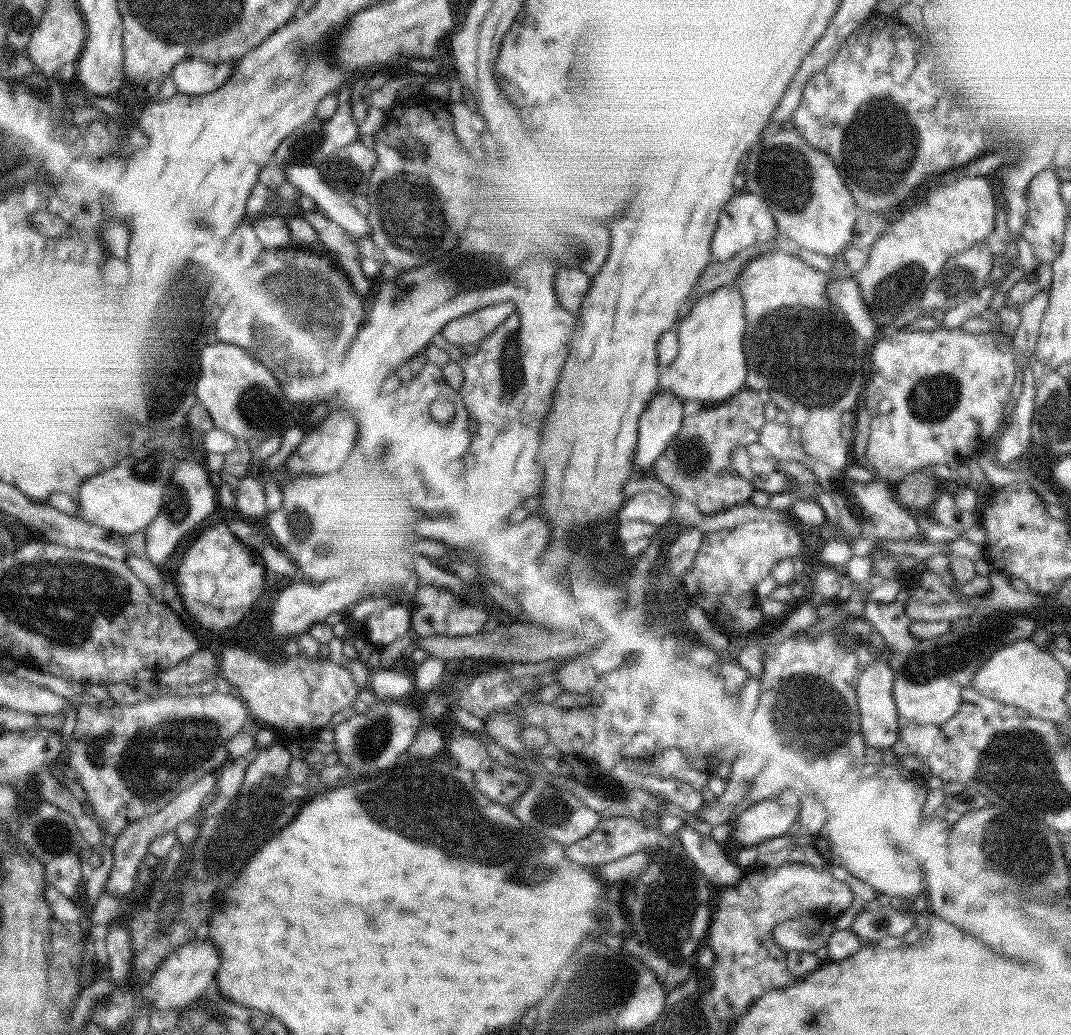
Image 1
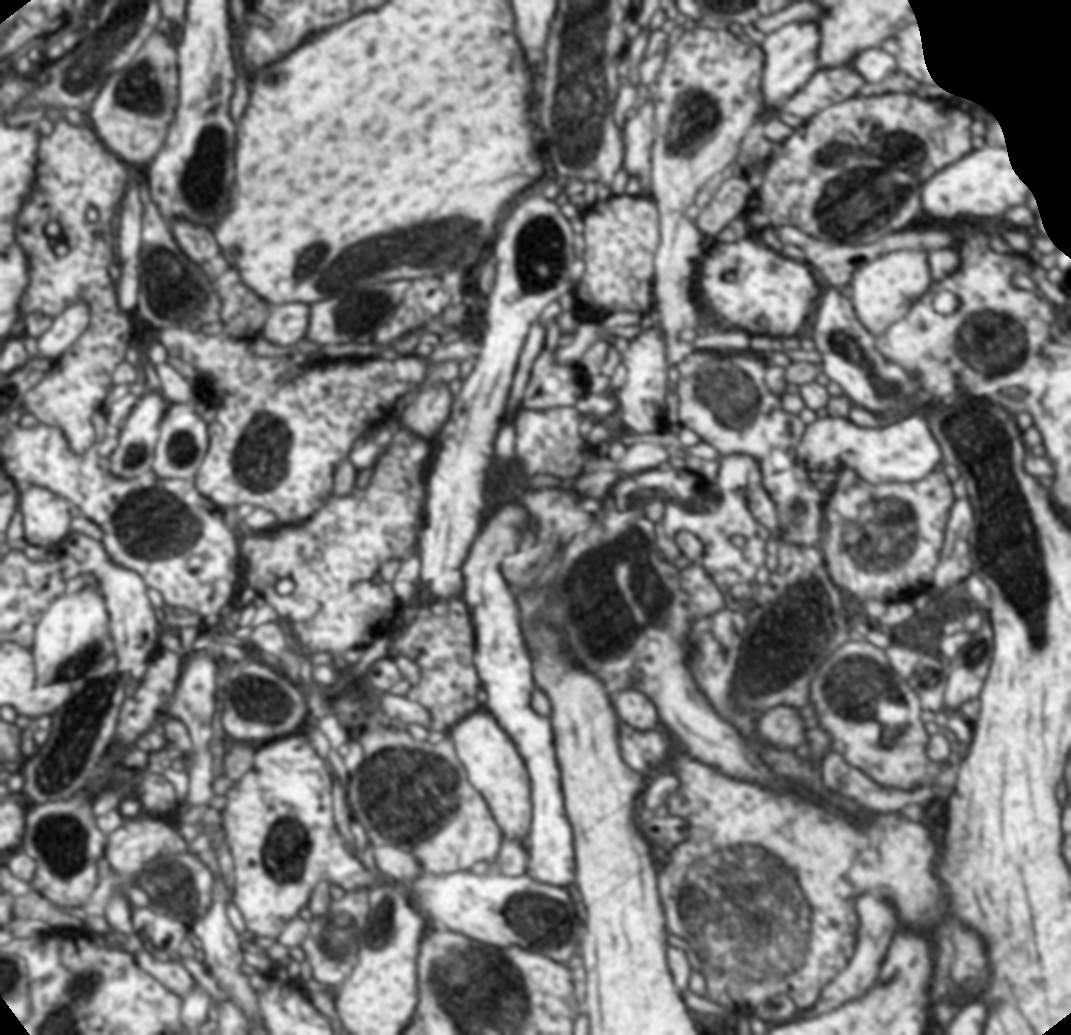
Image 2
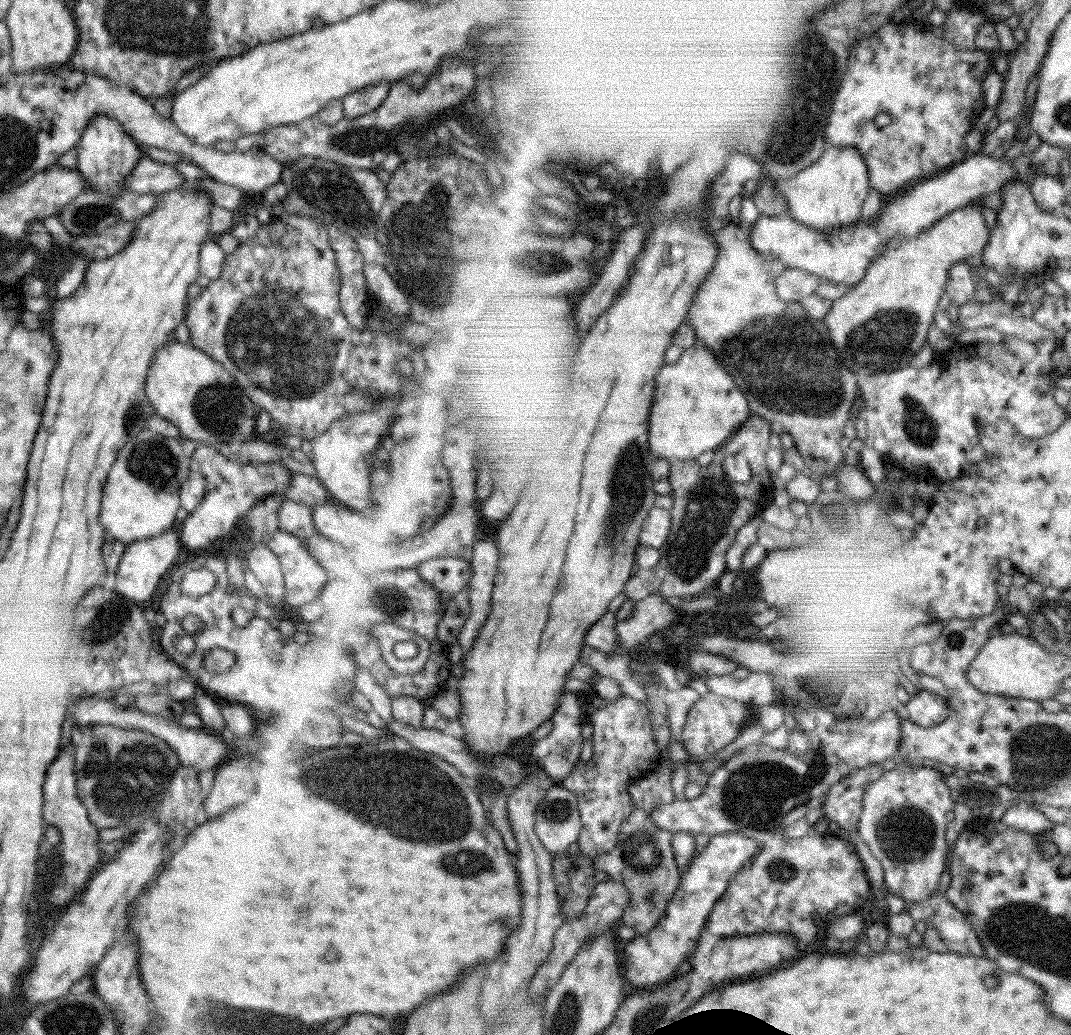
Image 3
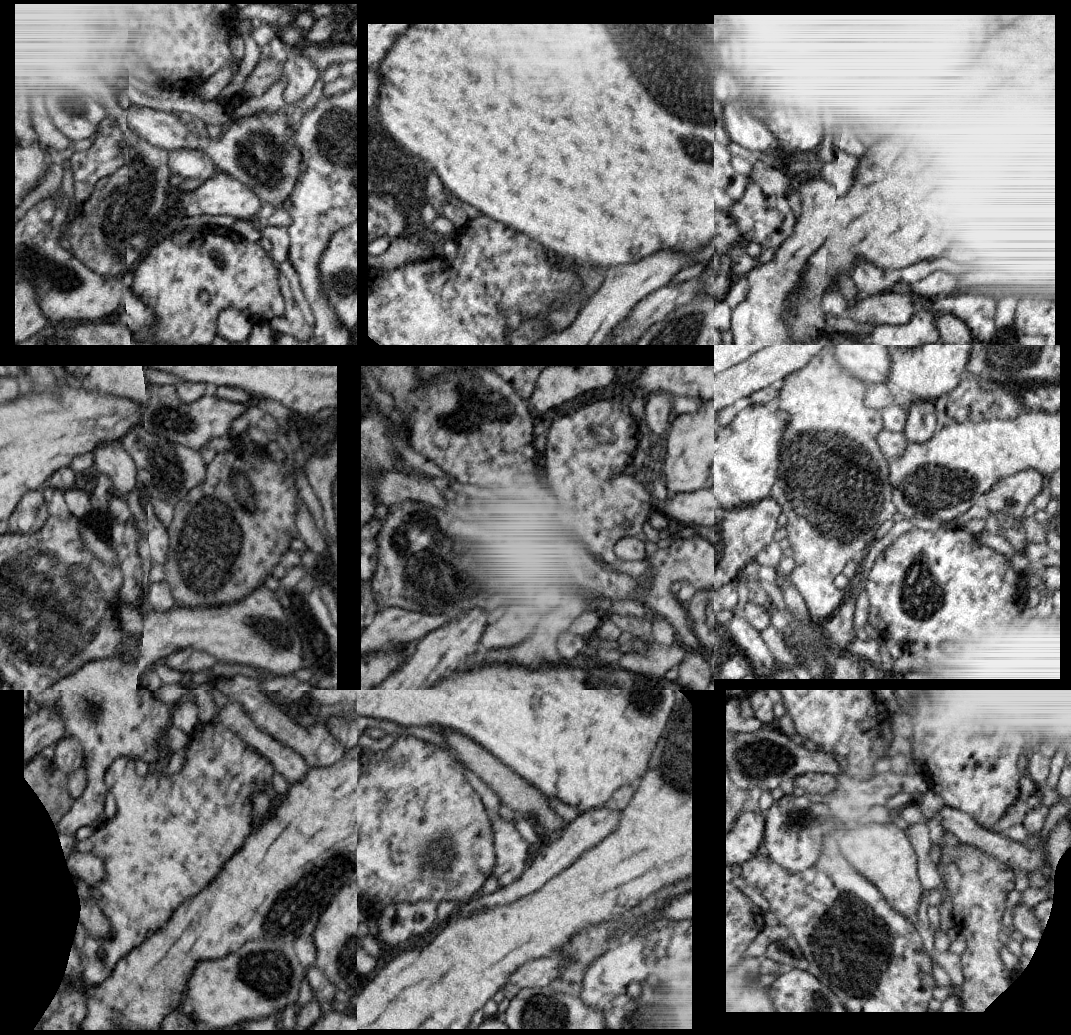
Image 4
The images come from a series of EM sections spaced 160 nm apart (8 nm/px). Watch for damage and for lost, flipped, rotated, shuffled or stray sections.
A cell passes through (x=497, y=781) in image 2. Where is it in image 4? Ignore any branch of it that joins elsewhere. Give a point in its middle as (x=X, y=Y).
(x=737, y=466)

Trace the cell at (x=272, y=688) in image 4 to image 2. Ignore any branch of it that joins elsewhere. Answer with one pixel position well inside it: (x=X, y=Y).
(x=635, y=709)

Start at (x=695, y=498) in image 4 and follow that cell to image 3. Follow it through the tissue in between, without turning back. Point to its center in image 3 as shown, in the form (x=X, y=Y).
(x=453, y=536)

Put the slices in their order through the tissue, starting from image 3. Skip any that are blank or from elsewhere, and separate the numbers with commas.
3, 4, 1, 2

